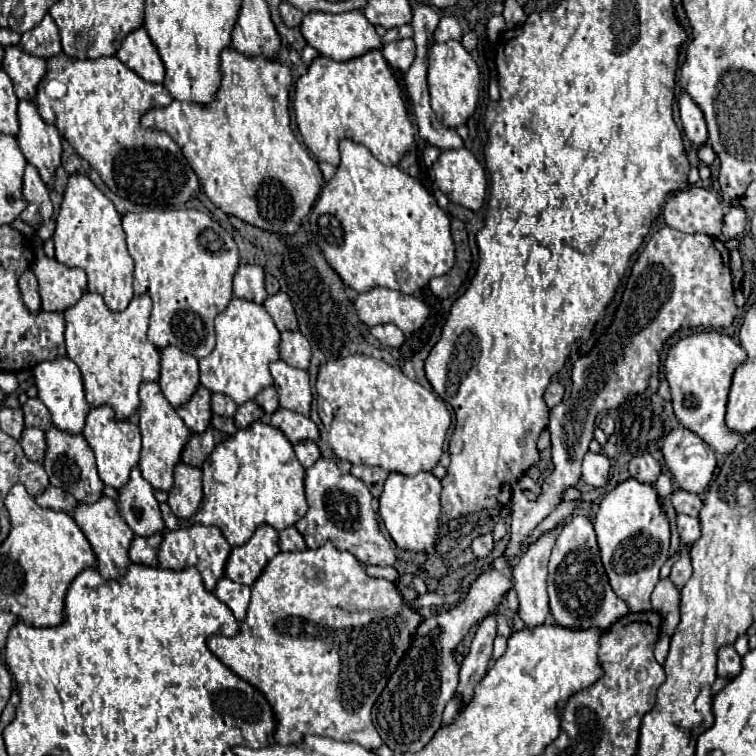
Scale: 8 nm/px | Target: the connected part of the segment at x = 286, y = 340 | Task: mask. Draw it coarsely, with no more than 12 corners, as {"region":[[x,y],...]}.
{"region":[[284,331],[280,359],[308,369],[310,343],[300,331]]}

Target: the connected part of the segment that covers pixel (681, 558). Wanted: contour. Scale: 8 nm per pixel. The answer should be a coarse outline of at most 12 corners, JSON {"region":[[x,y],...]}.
{"region":[[680,549],[670,579],[678,589],[692,575],[690,551]]}

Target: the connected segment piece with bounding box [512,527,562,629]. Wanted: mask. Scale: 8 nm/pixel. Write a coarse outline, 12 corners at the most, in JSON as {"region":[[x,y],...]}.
{"region":[[562,527],[538,539],[512,571],[518,615],[534,629],[548,619],[548,557]]}

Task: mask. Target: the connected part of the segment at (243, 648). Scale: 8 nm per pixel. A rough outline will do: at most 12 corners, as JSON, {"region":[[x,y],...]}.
{"region":[[330,541],[274,555],[208,649],[276,743],[382,739],[422,617]]}

